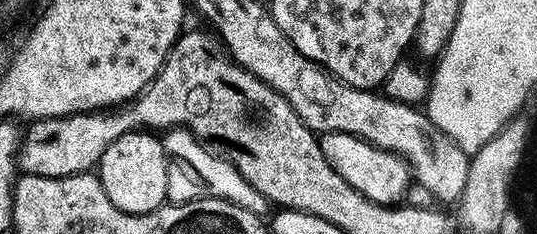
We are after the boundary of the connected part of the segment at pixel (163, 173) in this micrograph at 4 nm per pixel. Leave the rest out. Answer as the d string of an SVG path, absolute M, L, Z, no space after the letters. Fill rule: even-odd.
M148 130L127 132L118 138L118 142L110 142L106 154L100 159L98 175L106 190L106 198L123 212L152 212L170 196L170 161L164 152L163 139Z

